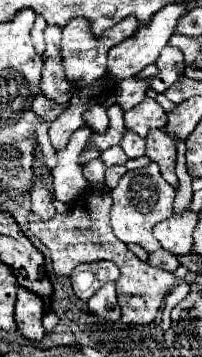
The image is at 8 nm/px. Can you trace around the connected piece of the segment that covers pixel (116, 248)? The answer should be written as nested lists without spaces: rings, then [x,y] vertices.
[[[87,189],[65,213],[55,213],[51,219],[43,221],[39,215],[29,213],[29,229],[31,233],[49,247],[53,271],[59,277],[71,275],[71,271],[81,263],[95,263],[95,257],[99,261],[107,259],[113,261],[121,275],[115,281],[117,287],[117,303],[121,307],[121,323],[123,325],[149,325],[159,319],[159,309],[163,309],[165,295],[175,285],[175,275],[157,267],[151,267],[149,263],[143,263],[139,257],[135,257],[133,251],[127,249],[125,243],[115,239],[111,225],[109,225],[109,211],[111,211],[111,195],[109,193],[95,193],[93,189]]]

